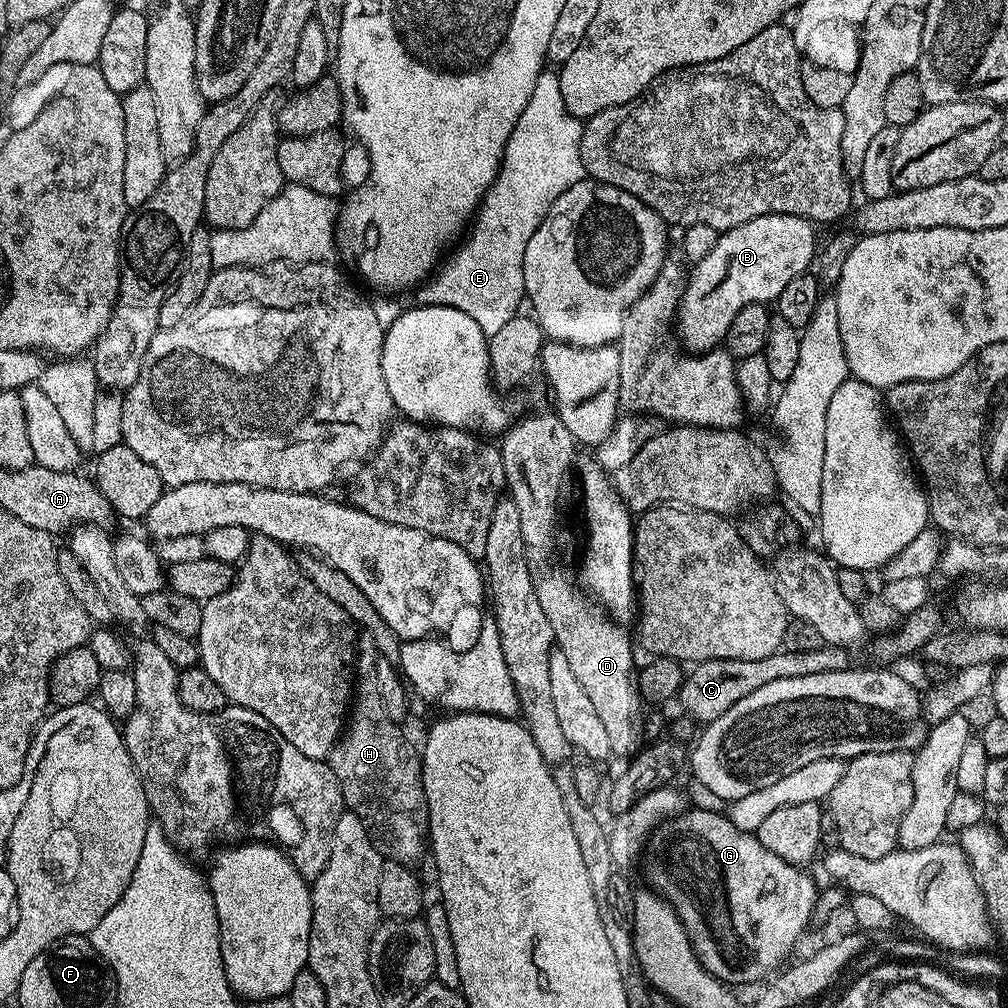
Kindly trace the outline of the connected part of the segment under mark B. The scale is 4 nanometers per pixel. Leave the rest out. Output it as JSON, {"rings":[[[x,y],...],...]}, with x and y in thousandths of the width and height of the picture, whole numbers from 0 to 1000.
{"rings":[[[756,212],[713,231],[708,248],[689,259],[682,271],[679,291],[671,305],[670,336],[687,351],[717,342],[720,327],[724,327],[724,319],[736,304],[765,303],[784,279],[807,265],[812,249],[809,228],[801,214]]]}

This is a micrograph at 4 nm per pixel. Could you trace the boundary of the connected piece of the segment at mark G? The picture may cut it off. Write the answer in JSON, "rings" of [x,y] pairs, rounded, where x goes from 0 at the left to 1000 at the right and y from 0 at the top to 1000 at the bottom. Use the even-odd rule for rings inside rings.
{"rings":[[[687,800],[676,806],[674,810],[669,810],[667,813],[661,813],[658,817],[648,821],[646,829],[643,830],[642,837],[639,838],[637,857],[638,853],[639,869],[643,872],[642,880],[655,889],[673,907],[673,911],[681,923],[681,927],[685,931],[687,940],[690,944],[690,949],[694,952],[697,960],[704,967],[718,973],[723,978],[746,976],[749,972],[754,972],[753,974],[761,973],[779,955],[777,952],[785,946],[786,939],[793,935],[794,928],[798,925],[798,920],[805,915],[806,904],[809,906],[812,901],[812,880],[810,881],[809,875],[798,866],[801,864],[797,860],[772,851],[772,847],[768,847],[768,843],[760,843],[760,839],[756,839],[756,835],[752,835],[749,827],[734,823],[714,804],[706,805]]]}

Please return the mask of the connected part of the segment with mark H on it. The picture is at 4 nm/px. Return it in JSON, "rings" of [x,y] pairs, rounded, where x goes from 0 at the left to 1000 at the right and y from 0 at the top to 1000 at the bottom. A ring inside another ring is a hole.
{"rings":[[[361,633],[355,639],[355,667],[365,671],[354,678],[351,683],[351,693],[336,734],[323,751],[323,757],[331,764],[337,774],[337,783],[342,803],[350,806],[361,815],[371,839],[382,853],[396,857],[413,859],[417,848],[422,848],[425,828],[425,793],[421,787],[421,778],[417,774],[417,750],[405,743],[405,734],[397,727],[398,719],[383,708],[383,700],[375,688],[373,672],[370,670],[375,662],[375,648],[368,635]]]}

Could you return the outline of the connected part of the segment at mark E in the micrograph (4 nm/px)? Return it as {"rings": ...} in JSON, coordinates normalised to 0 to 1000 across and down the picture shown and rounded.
{"rings":[[[547,69],[537,71],[534,81],[530,81],[530,89],[526,91],[526,101],[522,101],[522,109],[518,109],[518,117],[514,117],[502,141],[502,149],[492,179],[485,185],[459,235],[460,243],[436,263],[435,269],[428,277],[412,287],[413,294],[417,297],[414,299],[418,303],[438,302],[443,306],[458,308],[458,312],[464,312],[466,315],[470,315],[470,319],[474,319],[474,323],[483,334],[494,331],[494,327],[498,327],[498,323],[502,323],[506,315],[514,313],[517,309],[516,298],[518,302],[521,297],[522,240],[530,236],[530,228],[534,228],[548,201],[563,187],[580,178],[579,162],[575,156],[575,138],[578,132],[577,120],[572,115],[565,114],[558,101],[555,74]]]}

